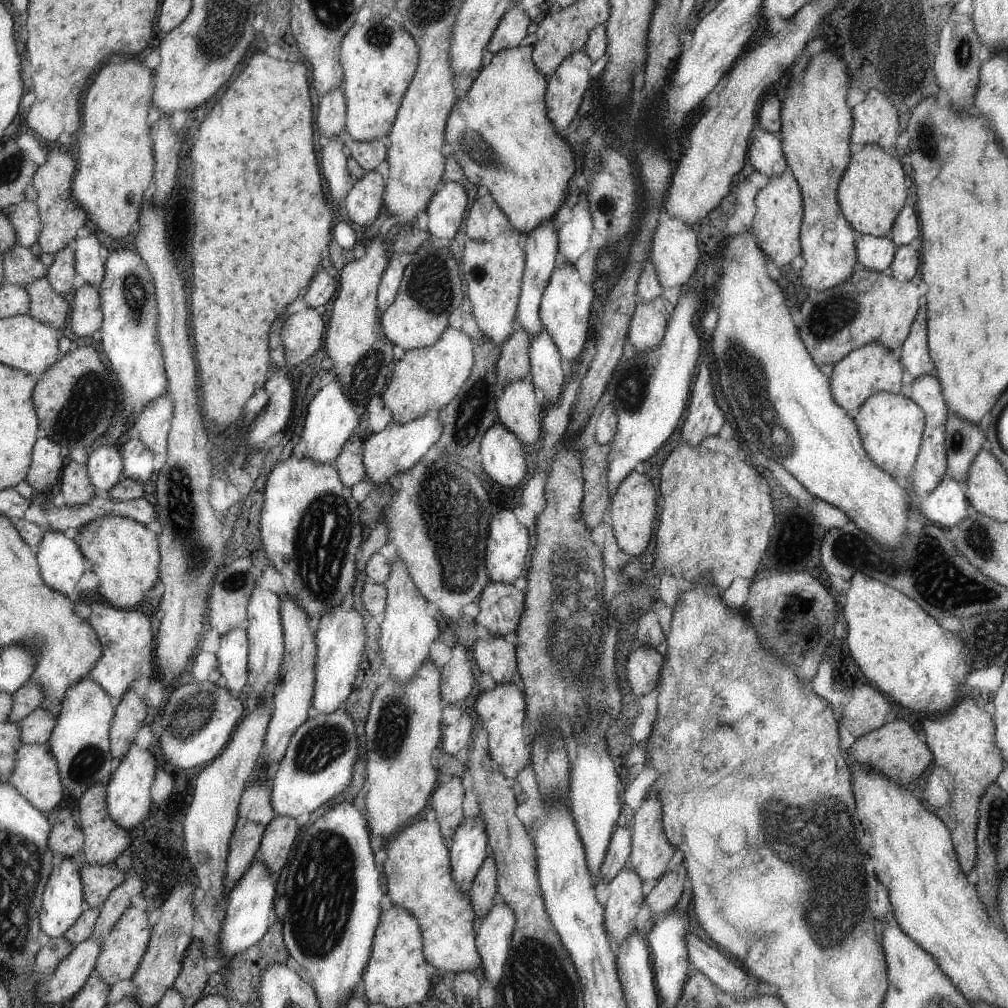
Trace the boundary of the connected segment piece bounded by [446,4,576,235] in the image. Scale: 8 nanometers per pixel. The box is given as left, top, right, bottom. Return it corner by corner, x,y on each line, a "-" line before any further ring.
518,4
502,16
487,47
488,51
495,54
492,62
478,74
464,100
459,101
460,104
449,115
446,126
446,141
454,147
455,158
466,179
477,188
485,186
489,189
489,194
509,222
516,230
527,235
538,226
554,220
556,212
567,199
568,180
576,170
571,145
558,136
557,128
548,116
545,98
548,82
533,62
533,46
519,46
528,35
530,24
530,18

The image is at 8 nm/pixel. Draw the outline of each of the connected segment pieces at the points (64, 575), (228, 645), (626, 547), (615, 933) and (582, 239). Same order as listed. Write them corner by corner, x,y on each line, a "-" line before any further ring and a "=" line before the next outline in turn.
48,530
44,533
41,545
36,548
37,562
40,564
40,572
42,579
53,590
60,591
63,594
70,594
72,588
76,586
76,582
80,580
80,576
84,574
84,556
78,550
78,546
68,540
63,532
=
238,628
220,638
217,654
219,674
226,680
226,688
238,693
246,686
246,678
249,678
248,636
245,628
=
640,470
633,471
613,492
609,506
608,521
613,526
616,541
622,551
627,554
642,554
648,546
648,540
654,532
654,516
656,516
656,492
652,482
640,474
=
623,867
608,886
610,897
605,907
605,928
611,940
620,944
634,932
636,916
644,900
644,884
636,872
=
581,193
578,198
578,203
574,206
574,208
572,208
572,220
570,220
570,222
566,222
563,226
558,228
557,250
566,263
576,265
580,256
588,250
594,229
594,222
589,208
589,196
586,193

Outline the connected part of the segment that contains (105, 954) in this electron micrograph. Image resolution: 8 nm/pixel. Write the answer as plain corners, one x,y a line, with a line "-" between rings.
129,907
101,944
102,952
98,956
94,973
110,985
116,984
118,980
131,980
132,974
137,973
139,968
138,962
142,962
142,956
147,952
146,946
151,941
150,934
153,934
153,929
148,924
148,912

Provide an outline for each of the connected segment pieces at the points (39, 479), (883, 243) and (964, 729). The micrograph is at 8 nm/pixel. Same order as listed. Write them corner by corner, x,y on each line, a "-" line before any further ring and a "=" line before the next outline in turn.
47,437
40,438
34,444
32,452
32,467
28,474
28,483
37,491
44,491
48,484
52,484
58,478
58,472
62,470
62,456
60,456
60,446
54,444
=
862,235
857,241
858,263
870,271
887,272
897,255
897,244
889,237
=
960,698
957,704
942,718
924,722
924,734
929,750
935,757
935,766
943,767
953,779
954,790
948,805
930,810
944,820
945,826
952,831
954,849
959,866
968,875
977,864
976,834
980,819
980,802
986,790
997,781
998,774
1004,769
1004,762
995,746
995,727
993,718
979,708
973,699

